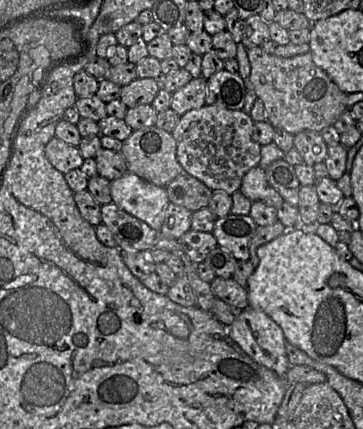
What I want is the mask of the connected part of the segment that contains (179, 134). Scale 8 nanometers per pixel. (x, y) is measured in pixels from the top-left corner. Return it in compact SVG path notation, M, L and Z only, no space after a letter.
M204 105L180 116L171 132L177 145L177 159L183 171L212 191L231 195L240 190L244 175L259 165L261 145L252 138L254 121L242 110Z

